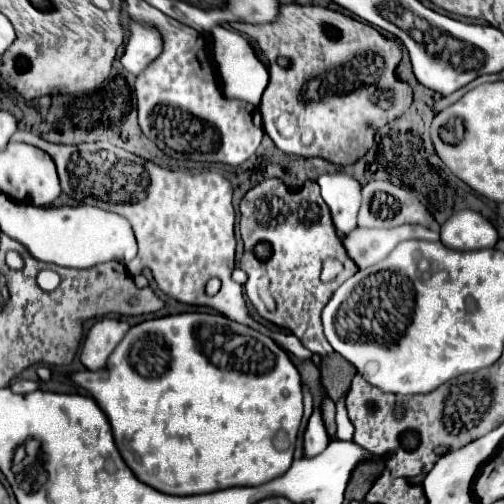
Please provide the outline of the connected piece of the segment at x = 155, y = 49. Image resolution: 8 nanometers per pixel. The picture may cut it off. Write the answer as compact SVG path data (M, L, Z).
M130 21L130 39L126 43L120 61L126 71L138 75L162 53L162 49L164 49L164 39L154 25Z

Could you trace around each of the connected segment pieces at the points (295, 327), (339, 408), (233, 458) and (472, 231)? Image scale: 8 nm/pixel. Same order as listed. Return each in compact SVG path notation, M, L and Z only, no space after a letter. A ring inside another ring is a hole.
M266 179L252 187L240 201L240 235L244 241L240 269L248 275L245 294L256 312L292 331L312 353L330 355L334 349L322 333L320 313L328 297L332 297L342 281L352 277L358 267L344 253L344 245L336 235L330 209L320 197L316 181L306 181L300 189L290 189L280 179ZM262 241L272 247L268 259L254 255L254 247ZM326 257L336 257L344 263L344 271L330 283L320 281L320 269Z
M342 397L336 403L336 437L342 441L353 439L354 427L350 422L346 409L346 397Z
M178 313L178 315L168 315L168 317L158 317L158 319L148 319L142 321L134 327L128 329L124 339L116 345L112 355L108 357L108 363L100 371L80 371L72 375L72 381L90 391L90 395L96 399L100 409L106 413L112 433L114 433L114 443L126 461L126 465L134 471L134 475L154 487L156 491L168 493L168 495L200 495L200 493L210 493L210 491L220 491L228 487L252 487L252 485L262 485L264 481L272 481L274 477L282 475L288 471L292 457L294 457L294 441L296 433L302 421L302 381L298 369L294 369L294 363L290 361L288 353L280 349L270 337L248 329L236 321L230 321L224 315L214 315L214 313ZM278 431L284 431L290 439L288 449L278 451L274 447L274 437Z
M464 209L454 213L440 231L440 241L450 249L472 251L494 247L498 241L498 233L488 219L480 213Z

